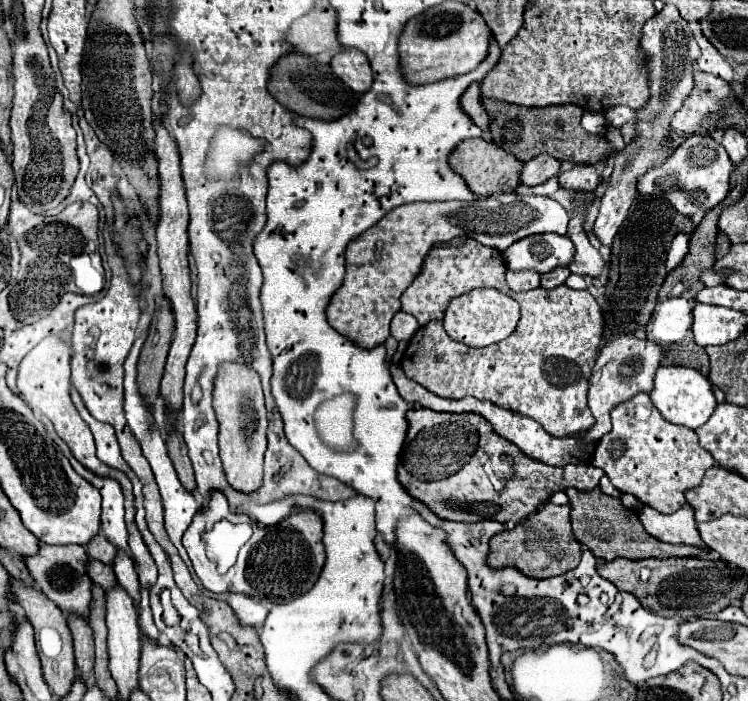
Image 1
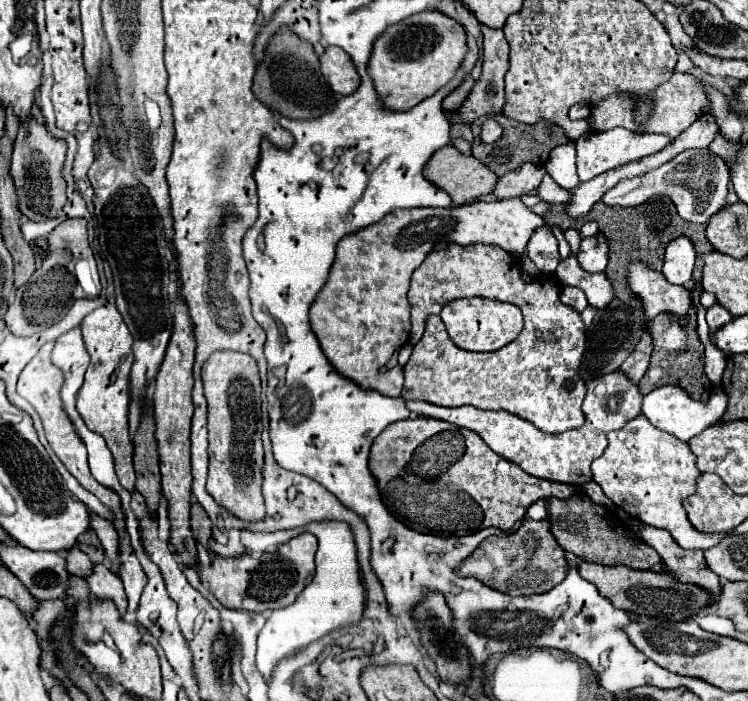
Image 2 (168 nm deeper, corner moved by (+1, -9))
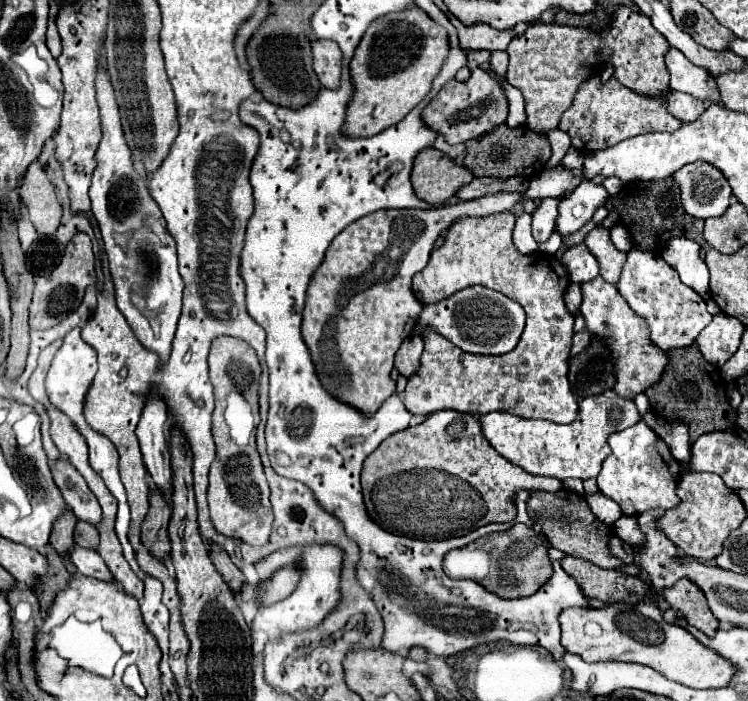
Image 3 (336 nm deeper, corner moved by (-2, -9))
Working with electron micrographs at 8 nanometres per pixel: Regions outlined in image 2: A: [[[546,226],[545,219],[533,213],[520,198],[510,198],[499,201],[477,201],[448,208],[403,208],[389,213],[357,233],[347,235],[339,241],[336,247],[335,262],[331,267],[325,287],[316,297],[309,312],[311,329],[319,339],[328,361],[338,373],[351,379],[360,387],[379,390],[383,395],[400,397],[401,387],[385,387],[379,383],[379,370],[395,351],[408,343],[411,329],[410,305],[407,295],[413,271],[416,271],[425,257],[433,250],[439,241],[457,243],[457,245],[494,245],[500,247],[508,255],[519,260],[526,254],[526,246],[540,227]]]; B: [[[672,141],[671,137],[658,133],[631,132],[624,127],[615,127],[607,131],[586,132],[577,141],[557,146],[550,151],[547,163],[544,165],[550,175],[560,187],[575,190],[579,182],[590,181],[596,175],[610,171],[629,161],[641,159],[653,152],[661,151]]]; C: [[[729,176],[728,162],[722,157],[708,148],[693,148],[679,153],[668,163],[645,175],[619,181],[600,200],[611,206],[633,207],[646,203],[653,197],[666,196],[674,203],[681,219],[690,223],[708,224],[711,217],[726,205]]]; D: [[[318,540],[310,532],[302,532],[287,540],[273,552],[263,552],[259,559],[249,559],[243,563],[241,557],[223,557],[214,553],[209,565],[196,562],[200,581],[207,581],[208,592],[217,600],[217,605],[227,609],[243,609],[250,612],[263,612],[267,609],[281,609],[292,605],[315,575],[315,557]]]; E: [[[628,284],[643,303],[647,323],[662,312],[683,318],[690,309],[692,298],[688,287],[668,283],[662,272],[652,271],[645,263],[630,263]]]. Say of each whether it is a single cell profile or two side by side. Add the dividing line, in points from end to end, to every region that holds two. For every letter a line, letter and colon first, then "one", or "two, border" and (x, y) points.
A: one
B: two, border (574, 142), (575, 167), (580, 181)
C: one
D: one
E: one

